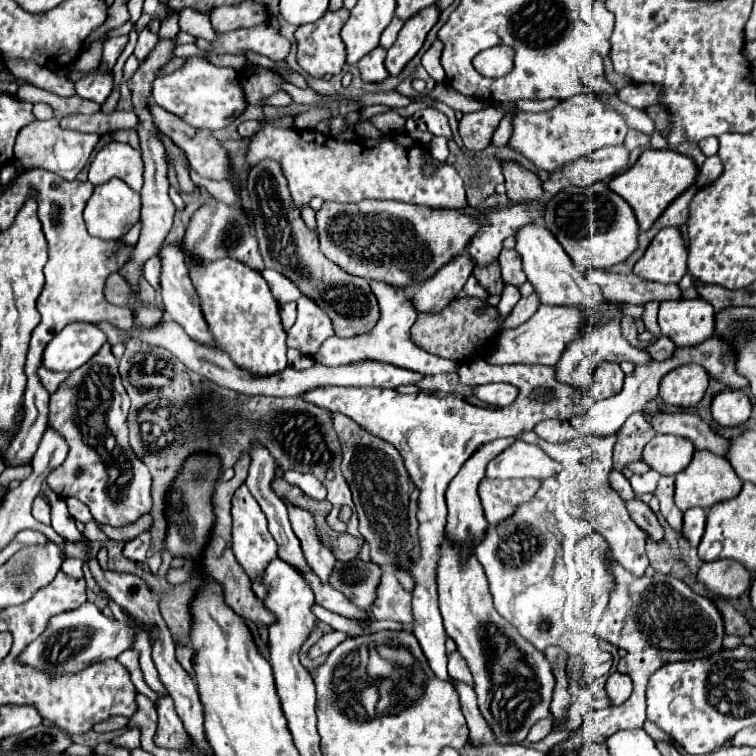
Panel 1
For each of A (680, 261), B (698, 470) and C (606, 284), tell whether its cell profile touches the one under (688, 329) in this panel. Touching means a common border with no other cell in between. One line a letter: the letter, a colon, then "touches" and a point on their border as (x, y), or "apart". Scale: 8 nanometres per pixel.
A: apart
B: apart
C: touches (671, 299)

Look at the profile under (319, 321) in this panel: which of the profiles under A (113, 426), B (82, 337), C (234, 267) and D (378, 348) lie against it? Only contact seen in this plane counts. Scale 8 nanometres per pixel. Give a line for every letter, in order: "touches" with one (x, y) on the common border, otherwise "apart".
A: apart
B: apart
C: touches (285, 340)
D: touches (321, 344)

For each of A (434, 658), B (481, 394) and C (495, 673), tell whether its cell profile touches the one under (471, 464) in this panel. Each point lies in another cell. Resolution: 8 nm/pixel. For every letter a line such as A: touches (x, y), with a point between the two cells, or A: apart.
A: touches (458, 471)
B: apart
C: touches (457, 551)

